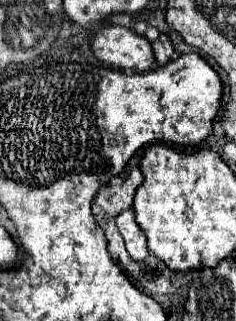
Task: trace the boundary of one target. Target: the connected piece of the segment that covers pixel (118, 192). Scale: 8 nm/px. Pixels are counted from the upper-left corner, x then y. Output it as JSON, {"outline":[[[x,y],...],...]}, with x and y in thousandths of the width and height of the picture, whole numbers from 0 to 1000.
{"outline":[[[559,523],[508,579],[441,579],[407,604],[398,629],[458,667],[458,673],[500,673],[517,654],[559,648],[568,629],[568,598],[585,579],[610,567],[610,548],[593,523]]]}

